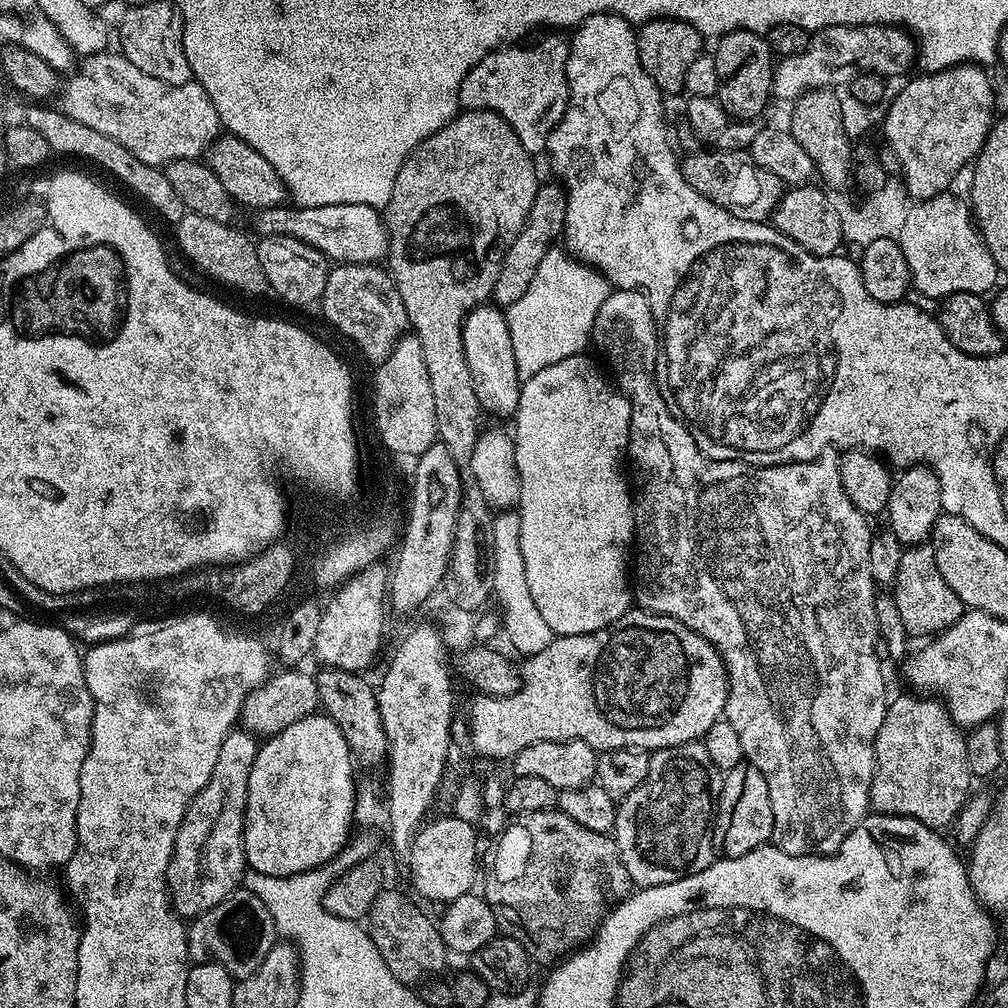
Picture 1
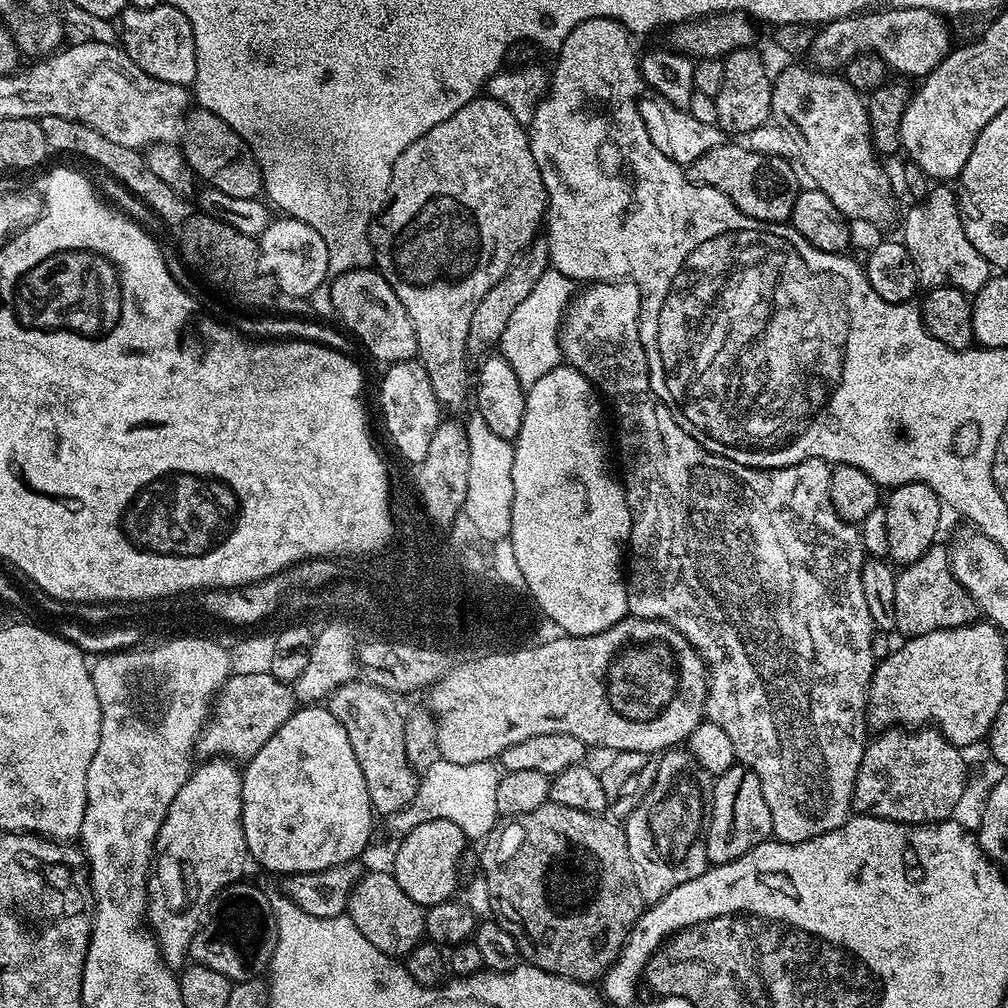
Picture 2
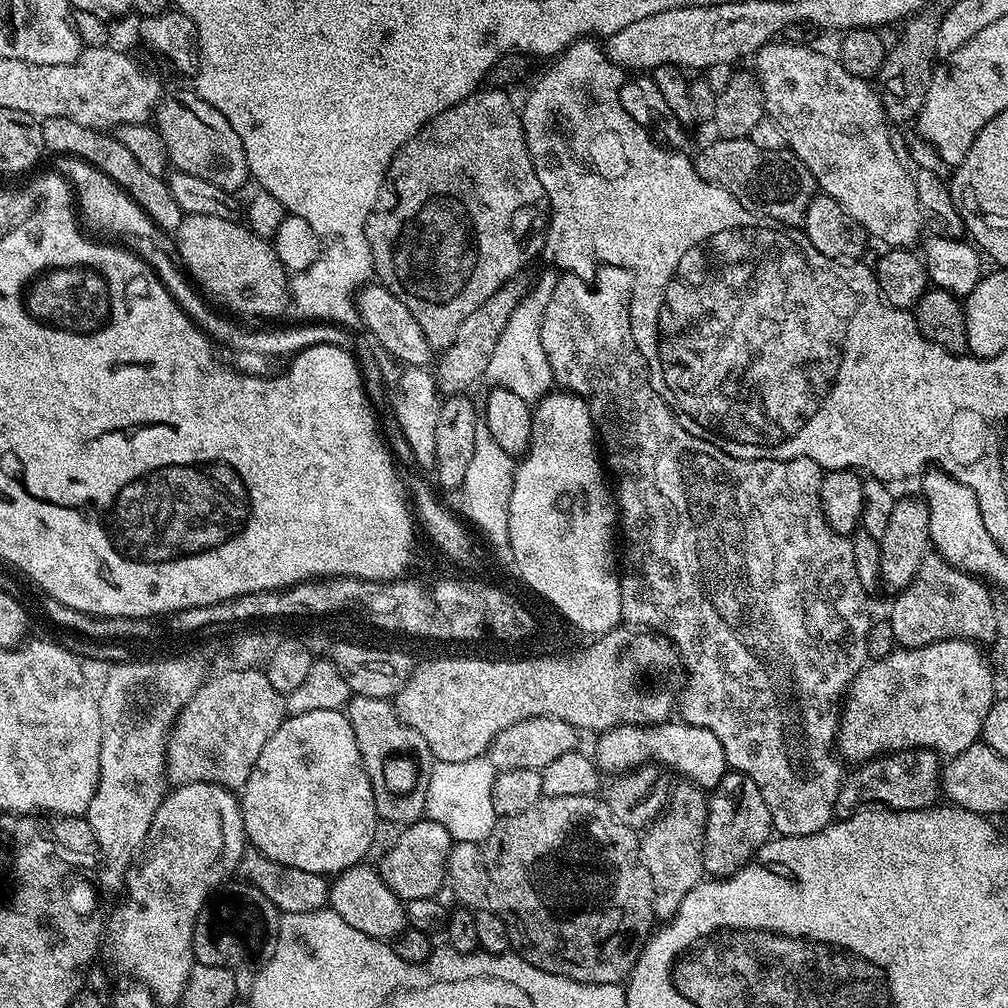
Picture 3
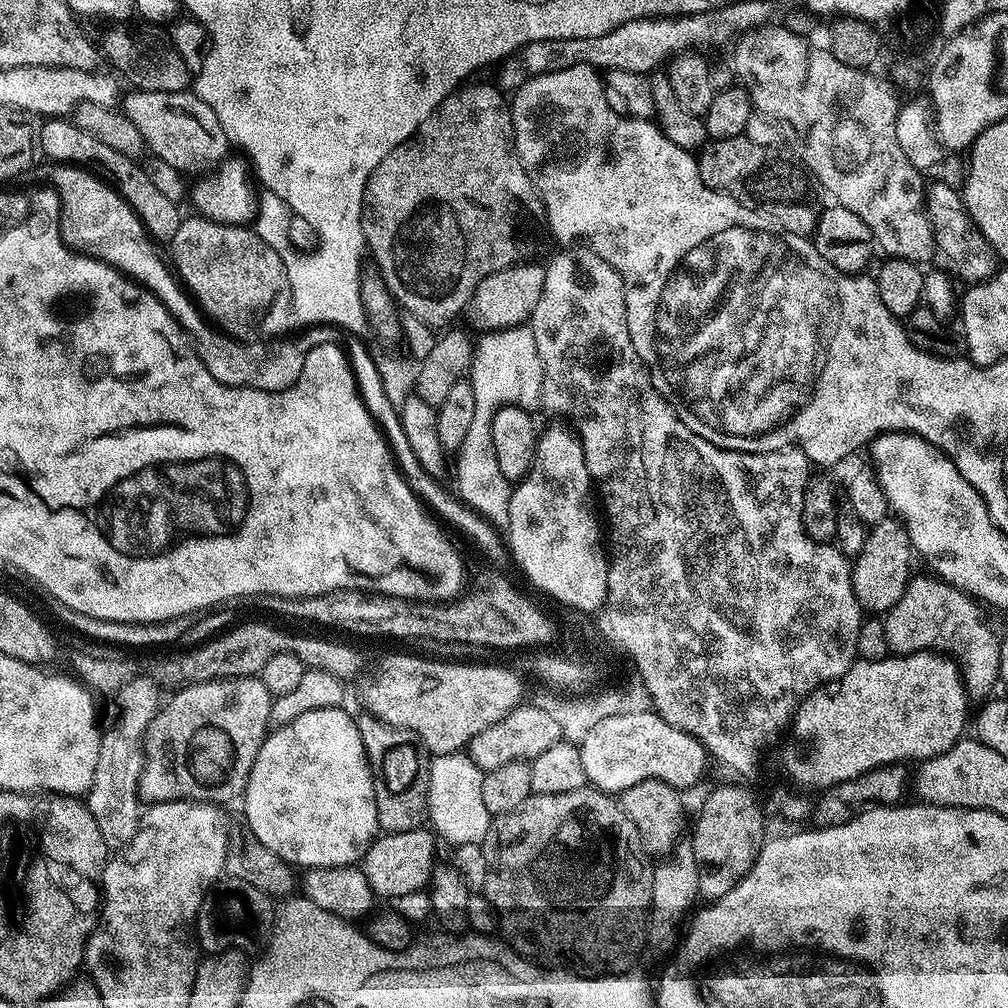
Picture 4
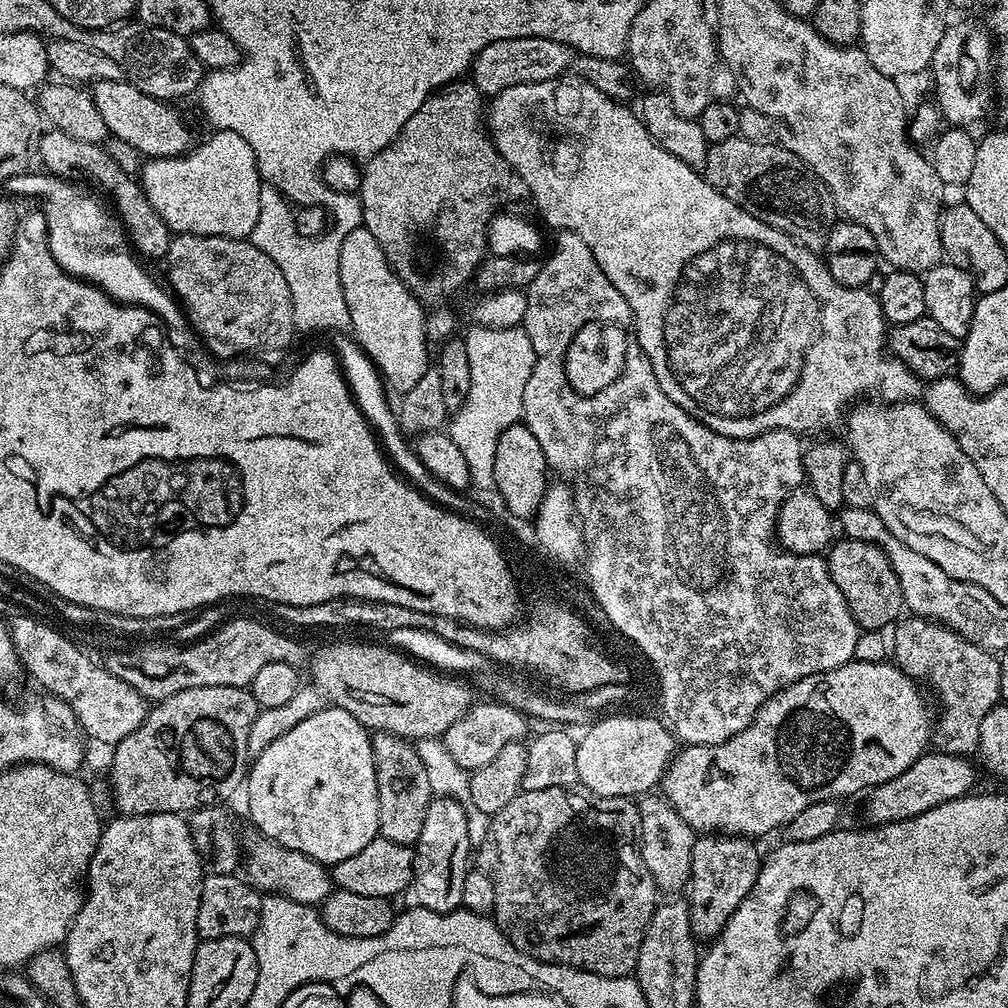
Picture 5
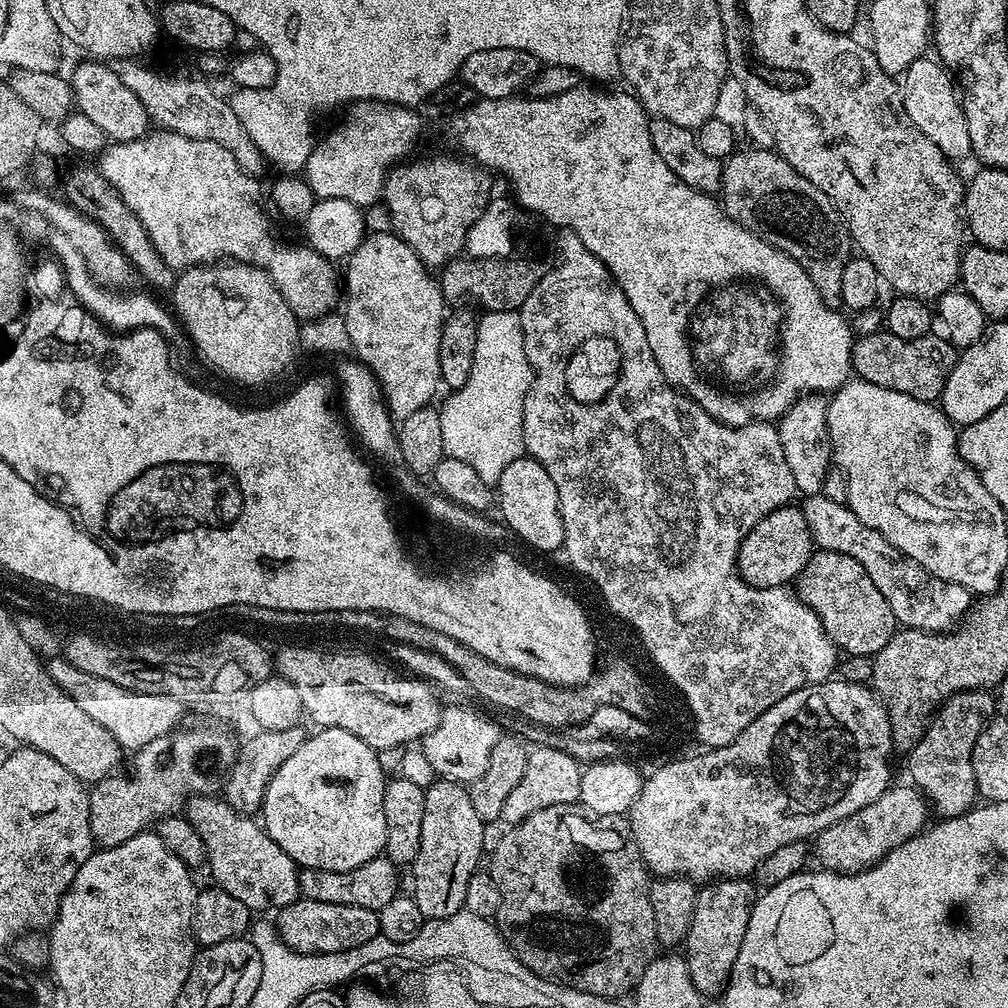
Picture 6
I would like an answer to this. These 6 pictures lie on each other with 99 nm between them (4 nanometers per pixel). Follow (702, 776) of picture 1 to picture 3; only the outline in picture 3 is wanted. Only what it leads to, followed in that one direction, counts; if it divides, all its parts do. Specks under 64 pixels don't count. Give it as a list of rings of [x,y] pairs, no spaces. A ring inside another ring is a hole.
[[[680,782],[666,807],[643,829],[640,860],[646,866],[652,883],[652,915],[667,922],[678,910],[682,898],[705,879],[704,831],[708,817],[708,796],[705,789],[691,782]]]

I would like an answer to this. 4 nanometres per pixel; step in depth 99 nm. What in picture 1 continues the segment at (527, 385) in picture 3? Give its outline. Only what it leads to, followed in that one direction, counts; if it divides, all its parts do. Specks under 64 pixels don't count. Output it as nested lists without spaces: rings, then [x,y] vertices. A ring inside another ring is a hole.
[[[563,247],[548,249],[526,294],[506,310],[521,381],[529,380],[538,370],[546,370],[546,366],[554,366],[554,362],[562,362],[562,358],[581,355],[584,347],[589,347],[594,318],[598,318],[598,310],[609,291],[608,279],[591,264],[577,260]]]

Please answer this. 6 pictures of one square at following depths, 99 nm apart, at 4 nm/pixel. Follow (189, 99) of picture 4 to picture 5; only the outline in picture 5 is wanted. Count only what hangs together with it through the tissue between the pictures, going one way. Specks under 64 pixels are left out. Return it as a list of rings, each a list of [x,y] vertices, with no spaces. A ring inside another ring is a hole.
[[[124,78],[97,80],[91,85],[90,93],[109,133],[136,147],[144,158],[180,156],[193,147],[192,132],[187,122],[180,117],[179,110],[171,108],[174,106],[169,101],[155,100],[135,83]]]

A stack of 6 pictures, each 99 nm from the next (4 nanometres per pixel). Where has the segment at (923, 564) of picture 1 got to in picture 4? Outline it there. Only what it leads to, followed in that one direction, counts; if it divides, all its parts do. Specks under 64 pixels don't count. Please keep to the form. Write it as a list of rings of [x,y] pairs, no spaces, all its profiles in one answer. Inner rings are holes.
[[[913,575],[902,598],[898,598],[896,605],[883,617],[884,640],[898,656],[909,656],[912,652],[938,652],[955,660],[965,692],[973,701],[987,701],[1000,678],[1001,637],[995,636],[984,625],[979,607],[981,605],[968,593],[935,575]]]

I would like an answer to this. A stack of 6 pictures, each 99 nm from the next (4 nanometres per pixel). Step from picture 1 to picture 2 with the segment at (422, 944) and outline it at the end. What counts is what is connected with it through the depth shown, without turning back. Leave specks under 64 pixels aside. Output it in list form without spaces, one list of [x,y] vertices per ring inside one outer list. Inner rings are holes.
[[[388,870],[365,871],[351,892],[346,915],[354,922],[354,926],[358,926],[358,930],[362,930],[368,941],[374,942],[378,950],[393,958],[407,957],[426,936],[425,909],[418,902],[414,902],[414,898],[410,898],[410,894],[402,890],[402,886],[398,886],[396,877]]]

